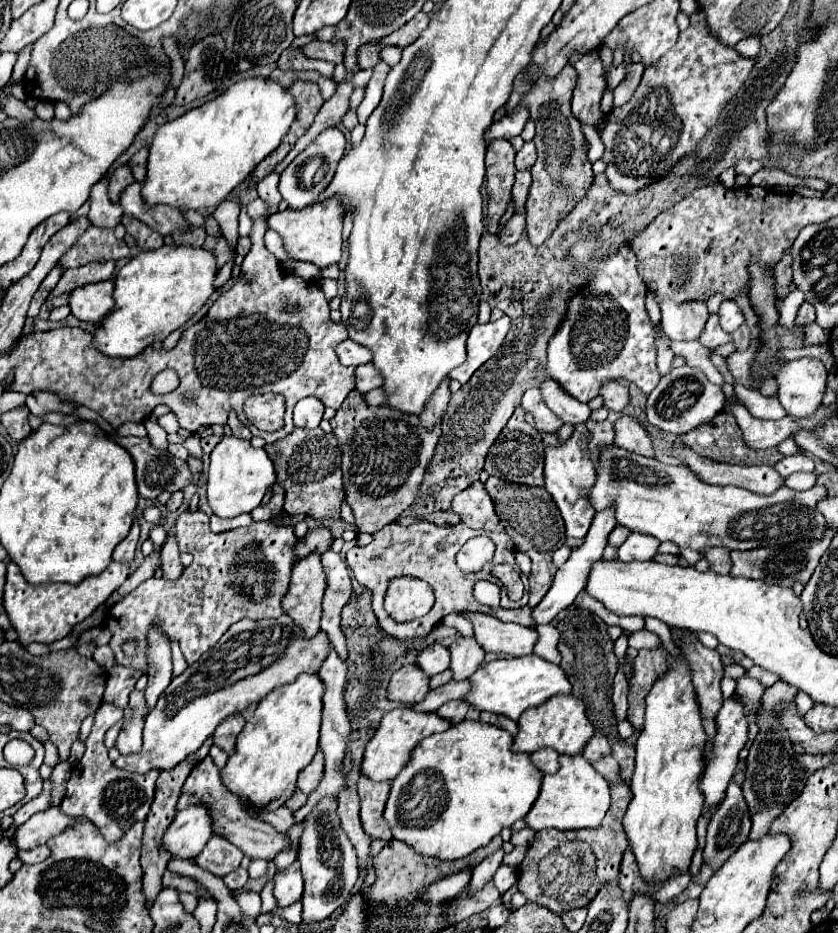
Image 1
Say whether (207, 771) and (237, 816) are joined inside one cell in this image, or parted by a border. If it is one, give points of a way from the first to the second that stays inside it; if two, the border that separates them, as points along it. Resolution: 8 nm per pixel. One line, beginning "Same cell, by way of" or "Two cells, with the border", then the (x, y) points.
Same cell, by way of (224, 794)

